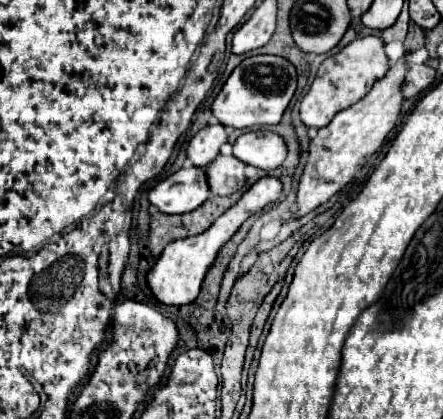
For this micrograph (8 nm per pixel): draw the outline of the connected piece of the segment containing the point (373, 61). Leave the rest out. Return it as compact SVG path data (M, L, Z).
M370 35L370 37L360 37L348 43L340 53L330 55L322 61L310 91L300 103L300 121L310 129L310 127L326 127L332 117L338 111L344 111L346 107L358 103L366 91L372 89L372 85L382 79L388 71L388 57L384 53L384 43L382 39Z

